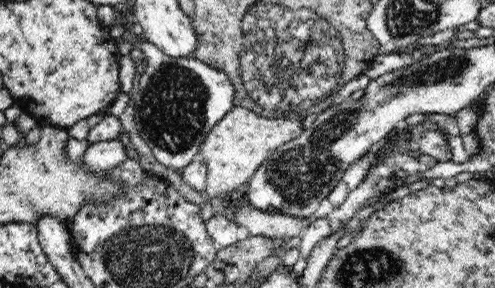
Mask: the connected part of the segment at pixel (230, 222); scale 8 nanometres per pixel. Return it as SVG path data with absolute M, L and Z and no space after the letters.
M222 210L206 221L206 229L212 241L218 248L227 248L235 242L245 240L250 237L249 230L243 225L237 224L231 216L227 217Z

